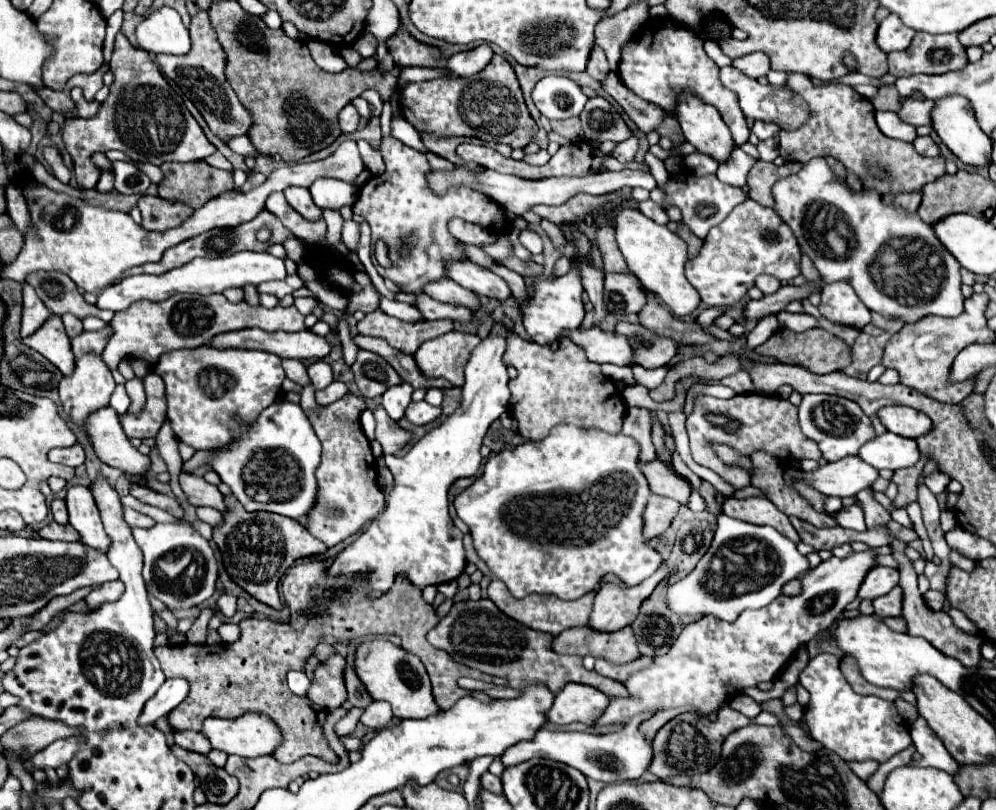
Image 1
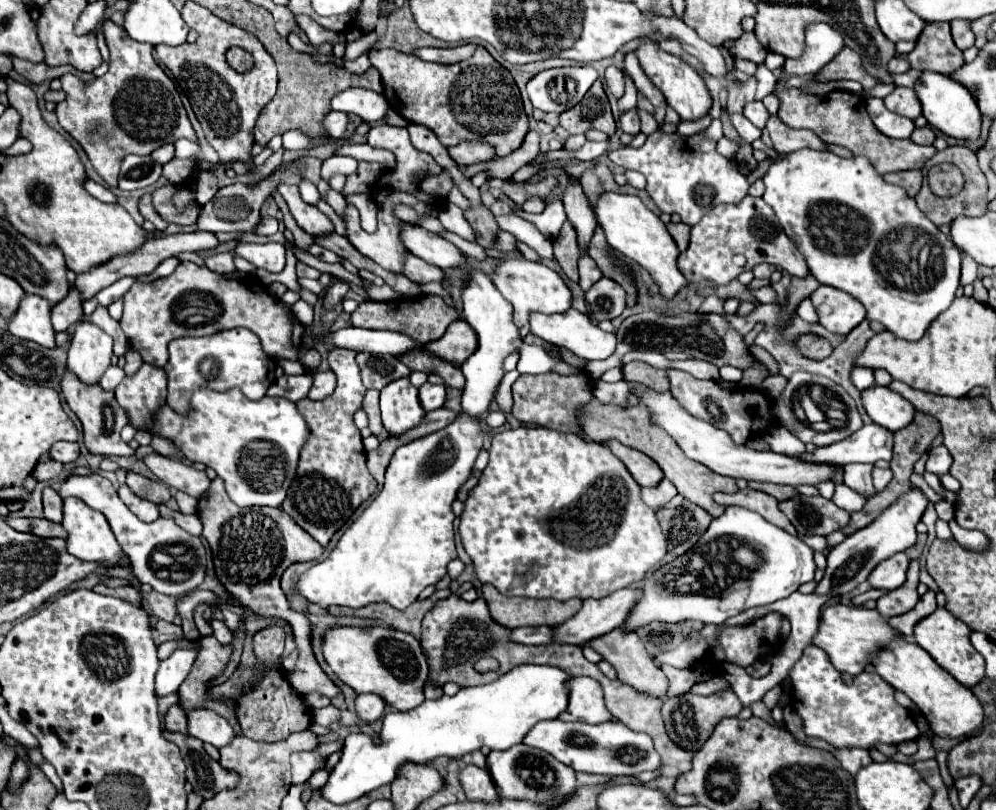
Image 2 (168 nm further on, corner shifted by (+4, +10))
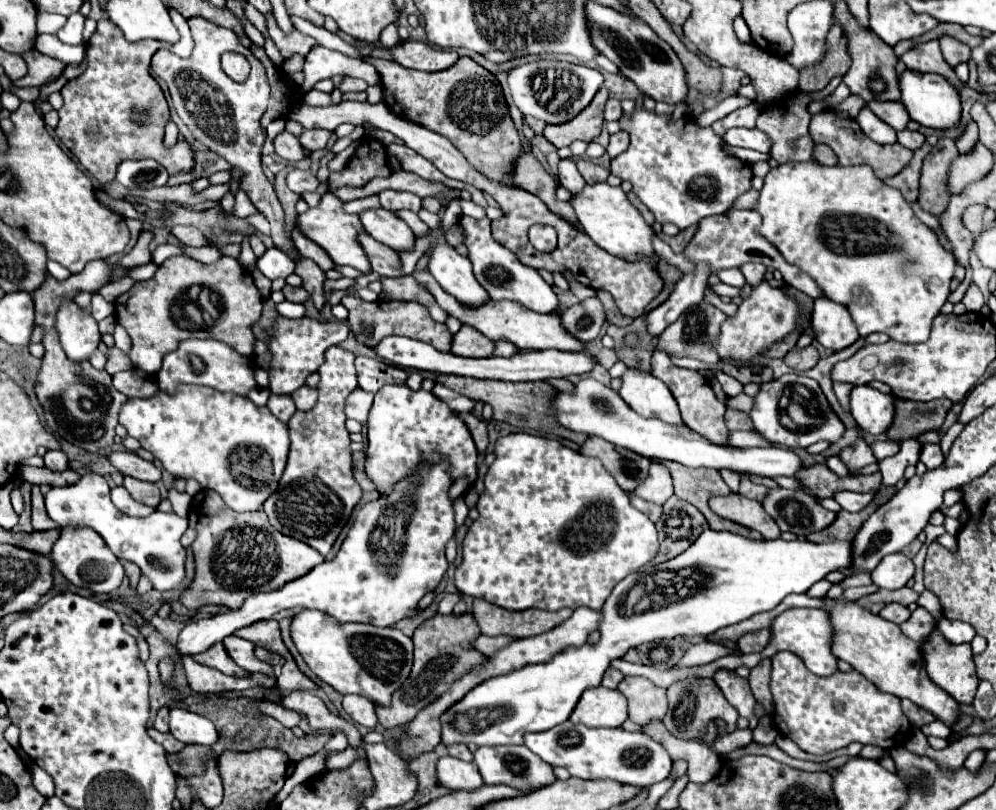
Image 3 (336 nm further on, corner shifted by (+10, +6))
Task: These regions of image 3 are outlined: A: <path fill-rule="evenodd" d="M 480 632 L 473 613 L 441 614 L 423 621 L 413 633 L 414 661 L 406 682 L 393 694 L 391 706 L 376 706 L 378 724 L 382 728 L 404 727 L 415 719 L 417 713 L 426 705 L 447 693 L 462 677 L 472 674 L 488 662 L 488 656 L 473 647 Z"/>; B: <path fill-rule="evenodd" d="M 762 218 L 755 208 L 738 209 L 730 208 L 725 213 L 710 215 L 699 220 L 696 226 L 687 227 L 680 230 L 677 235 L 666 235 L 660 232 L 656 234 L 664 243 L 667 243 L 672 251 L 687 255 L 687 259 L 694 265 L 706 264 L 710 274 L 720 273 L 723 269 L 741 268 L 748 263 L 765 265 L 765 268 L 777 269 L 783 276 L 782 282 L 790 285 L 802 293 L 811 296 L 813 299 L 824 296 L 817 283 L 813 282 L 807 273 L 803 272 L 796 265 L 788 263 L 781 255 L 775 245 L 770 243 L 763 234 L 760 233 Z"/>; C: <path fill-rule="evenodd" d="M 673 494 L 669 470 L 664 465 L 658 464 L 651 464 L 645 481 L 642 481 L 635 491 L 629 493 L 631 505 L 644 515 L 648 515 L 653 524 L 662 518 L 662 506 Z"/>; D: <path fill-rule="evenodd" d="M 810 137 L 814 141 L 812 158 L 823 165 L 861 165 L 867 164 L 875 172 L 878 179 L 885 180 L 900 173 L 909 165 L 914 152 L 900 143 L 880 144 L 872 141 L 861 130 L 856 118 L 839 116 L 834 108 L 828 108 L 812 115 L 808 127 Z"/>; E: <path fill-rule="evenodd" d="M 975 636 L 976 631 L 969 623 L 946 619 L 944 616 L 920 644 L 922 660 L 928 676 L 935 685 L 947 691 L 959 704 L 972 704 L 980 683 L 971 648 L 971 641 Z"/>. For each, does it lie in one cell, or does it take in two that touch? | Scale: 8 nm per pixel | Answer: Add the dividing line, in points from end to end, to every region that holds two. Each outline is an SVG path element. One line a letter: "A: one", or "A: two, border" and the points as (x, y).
A: one
B: two, border (696, 226), (690, 239), (683, 251)
C: two, border (632, 493), (643, 500), (654, 502), (661, 506)
D: two, border (814, 144), (826, 144), (836, 154), (838, 163)
E: two, border (937, 627), (950, 642), (970, 644)

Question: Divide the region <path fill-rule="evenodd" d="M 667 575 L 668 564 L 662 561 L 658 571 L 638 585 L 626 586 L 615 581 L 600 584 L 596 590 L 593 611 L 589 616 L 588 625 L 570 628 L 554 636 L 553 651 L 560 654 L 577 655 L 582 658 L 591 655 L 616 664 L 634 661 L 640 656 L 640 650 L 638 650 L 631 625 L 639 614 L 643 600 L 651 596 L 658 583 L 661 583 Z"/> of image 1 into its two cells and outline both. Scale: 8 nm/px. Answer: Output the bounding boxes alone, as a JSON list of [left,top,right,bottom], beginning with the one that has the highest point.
[[588,561,668,631],[552,625,640,664]]

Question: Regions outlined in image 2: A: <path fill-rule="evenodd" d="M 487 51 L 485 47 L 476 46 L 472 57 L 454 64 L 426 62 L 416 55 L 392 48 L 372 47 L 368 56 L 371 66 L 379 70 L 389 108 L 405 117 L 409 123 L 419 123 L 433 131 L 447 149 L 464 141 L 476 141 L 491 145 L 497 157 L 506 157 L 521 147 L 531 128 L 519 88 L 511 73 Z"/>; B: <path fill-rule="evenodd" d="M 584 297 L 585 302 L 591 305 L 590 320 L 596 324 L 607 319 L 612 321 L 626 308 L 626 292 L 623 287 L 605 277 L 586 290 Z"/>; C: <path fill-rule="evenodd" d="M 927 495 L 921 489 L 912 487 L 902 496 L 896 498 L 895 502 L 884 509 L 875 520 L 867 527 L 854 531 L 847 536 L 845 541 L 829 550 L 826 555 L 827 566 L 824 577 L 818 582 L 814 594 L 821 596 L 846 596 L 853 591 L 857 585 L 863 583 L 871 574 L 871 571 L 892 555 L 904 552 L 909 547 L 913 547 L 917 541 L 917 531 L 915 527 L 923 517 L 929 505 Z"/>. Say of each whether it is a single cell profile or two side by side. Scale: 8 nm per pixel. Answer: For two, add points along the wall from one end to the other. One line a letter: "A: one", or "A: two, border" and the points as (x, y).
A: one
B: one
C: one

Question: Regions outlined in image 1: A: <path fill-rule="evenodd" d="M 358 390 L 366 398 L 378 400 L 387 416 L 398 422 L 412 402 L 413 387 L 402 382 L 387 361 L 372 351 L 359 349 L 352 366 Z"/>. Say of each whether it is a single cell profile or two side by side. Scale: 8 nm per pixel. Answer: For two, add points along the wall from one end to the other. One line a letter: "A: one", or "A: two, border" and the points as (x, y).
A: two, border (402, 382), (391, 385), (378, 399)

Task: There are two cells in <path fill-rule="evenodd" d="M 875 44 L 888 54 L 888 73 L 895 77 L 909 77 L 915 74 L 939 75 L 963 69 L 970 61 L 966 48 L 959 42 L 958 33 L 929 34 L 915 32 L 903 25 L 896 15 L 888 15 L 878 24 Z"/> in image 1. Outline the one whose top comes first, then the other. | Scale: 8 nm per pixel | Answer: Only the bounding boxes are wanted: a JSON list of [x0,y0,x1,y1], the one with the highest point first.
[[875,15,915,54],[888,32,969,78]]

